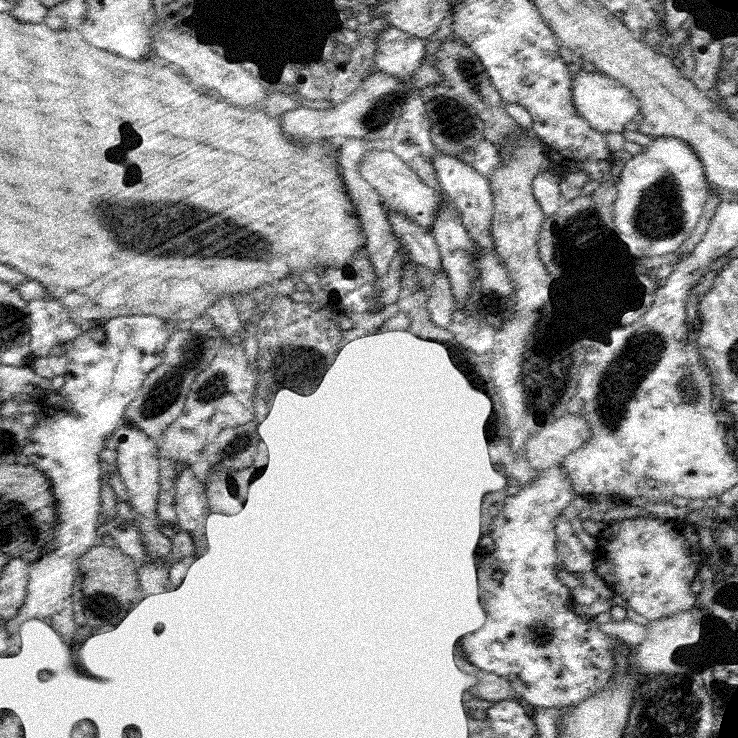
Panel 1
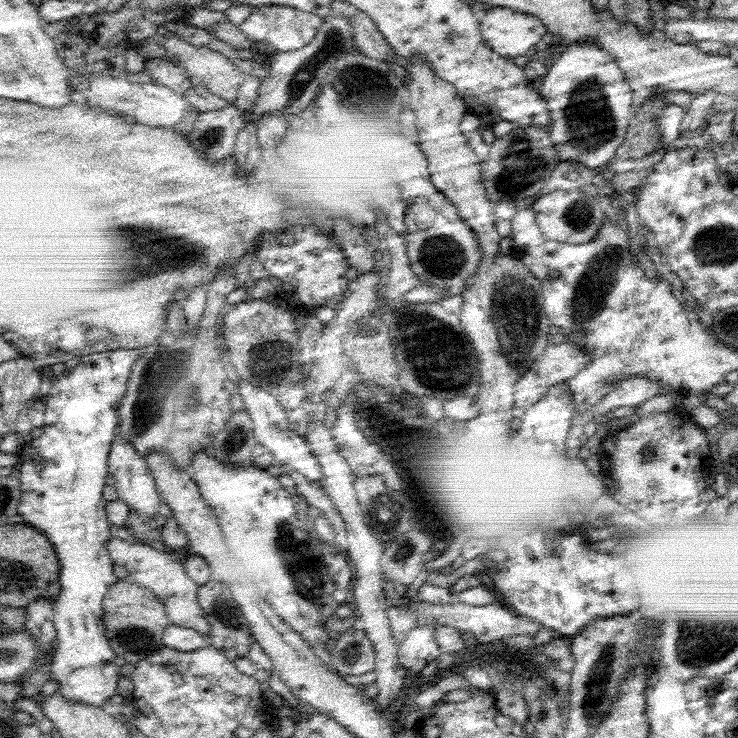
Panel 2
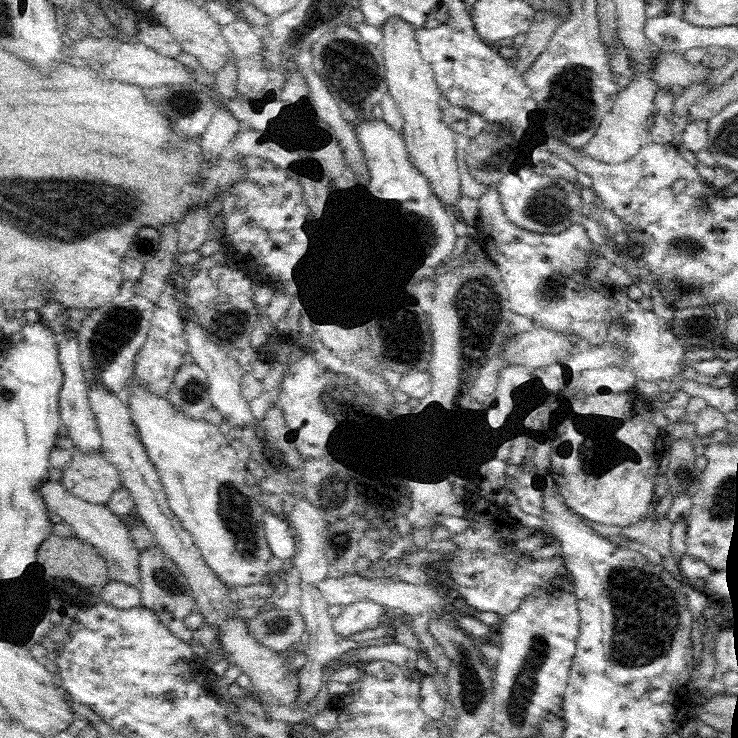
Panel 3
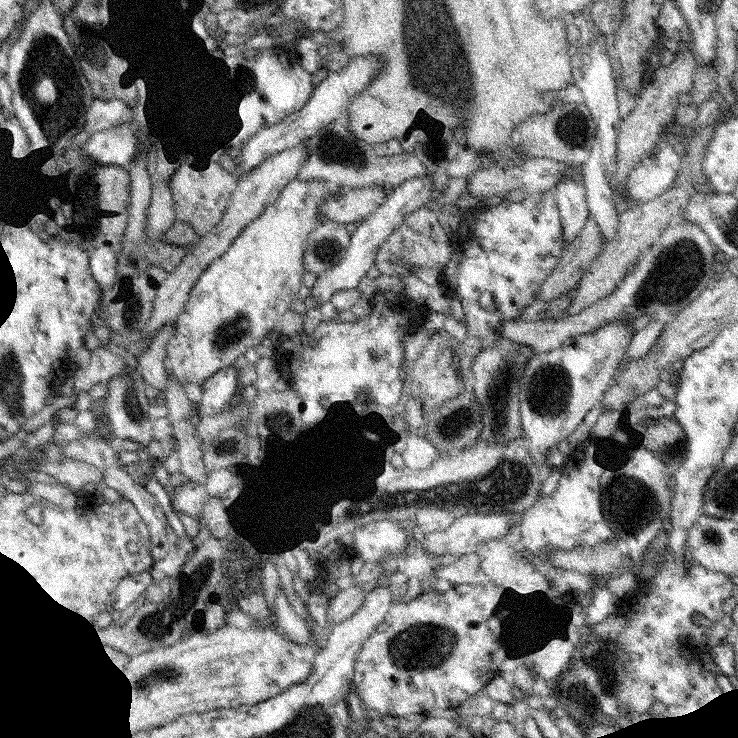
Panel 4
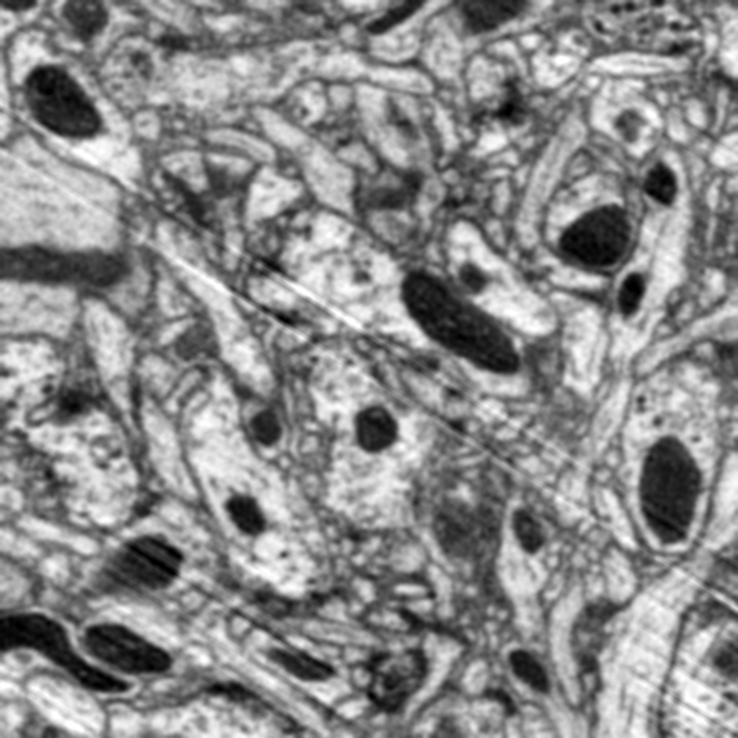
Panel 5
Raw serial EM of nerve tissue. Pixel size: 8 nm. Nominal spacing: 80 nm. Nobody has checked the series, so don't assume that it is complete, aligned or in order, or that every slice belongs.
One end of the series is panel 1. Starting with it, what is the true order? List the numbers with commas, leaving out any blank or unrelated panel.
1, 2, 3, 4, 5

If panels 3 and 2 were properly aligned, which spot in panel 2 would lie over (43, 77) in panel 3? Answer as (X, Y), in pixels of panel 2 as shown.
(64, 129)

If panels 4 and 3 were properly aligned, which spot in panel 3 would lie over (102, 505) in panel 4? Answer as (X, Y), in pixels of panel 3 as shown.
(340, 691)

